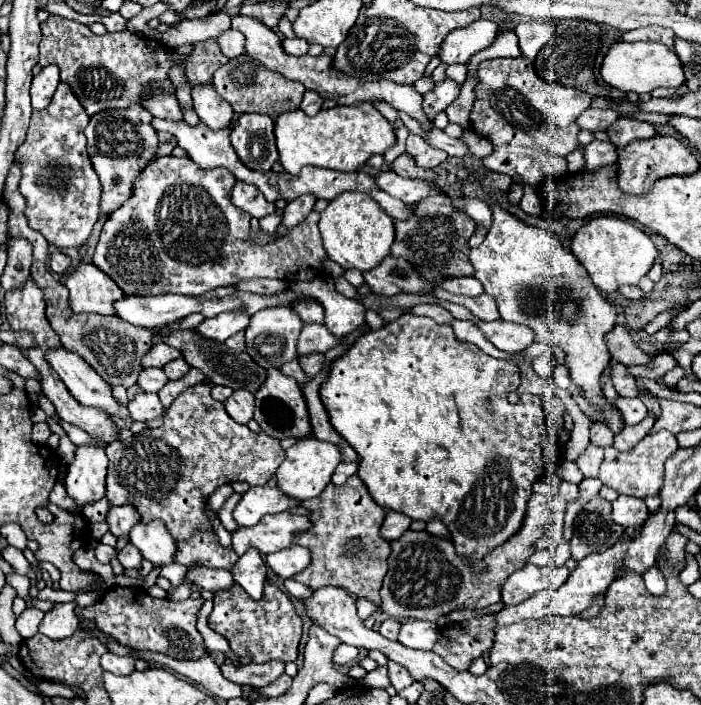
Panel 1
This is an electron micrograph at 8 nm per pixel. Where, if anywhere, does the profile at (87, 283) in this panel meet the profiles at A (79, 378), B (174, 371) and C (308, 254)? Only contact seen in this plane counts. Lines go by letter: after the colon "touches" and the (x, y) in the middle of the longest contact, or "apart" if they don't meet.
A: apart
B: apart
C: touches (109, 277)

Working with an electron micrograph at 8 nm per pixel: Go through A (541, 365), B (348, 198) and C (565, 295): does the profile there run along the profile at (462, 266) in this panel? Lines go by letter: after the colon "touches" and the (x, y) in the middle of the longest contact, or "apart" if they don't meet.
A: apart
B: touches (394, 236)
C: touches (471, 263)

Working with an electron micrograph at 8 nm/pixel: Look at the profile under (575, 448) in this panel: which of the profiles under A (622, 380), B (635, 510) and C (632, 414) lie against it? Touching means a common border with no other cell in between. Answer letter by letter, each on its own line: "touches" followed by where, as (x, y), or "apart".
A: apart
B: apart
C: apart

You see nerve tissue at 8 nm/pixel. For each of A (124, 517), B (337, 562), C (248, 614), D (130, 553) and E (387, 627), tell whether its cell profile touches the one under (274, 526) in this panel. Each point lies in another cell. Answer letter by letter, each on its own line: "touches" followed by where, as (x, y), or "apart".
A: apart
B: touches (307, 530)
C: apart
D: apart
E: apart

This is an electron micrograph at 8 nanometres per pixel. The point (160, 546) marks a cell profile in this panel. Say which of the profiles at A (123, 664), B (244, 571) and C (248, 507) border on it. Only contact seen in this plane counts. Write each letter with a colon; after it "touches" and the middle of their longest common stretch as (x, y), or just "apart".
A: apart
B: apart
C: apart

